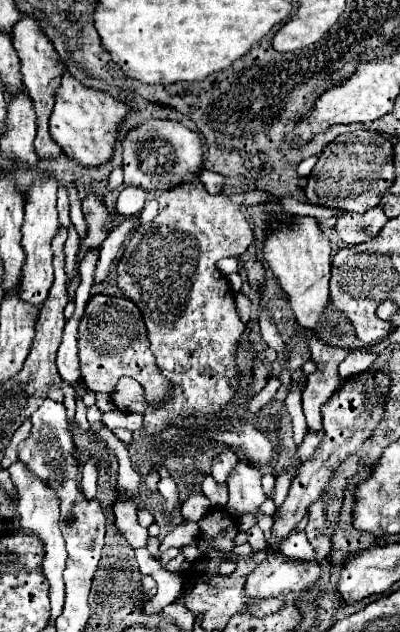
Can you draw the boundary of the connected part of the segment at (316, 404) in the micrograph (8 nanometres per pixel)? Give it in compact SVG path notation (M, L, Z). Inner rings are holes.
M306 332L311 359L317 363L317 370L308 376L308 384L302 392L304 416L308 420L308 430L322 430L322 406L338 390L338 366L348 356L348 350L326 346L312 332Z

